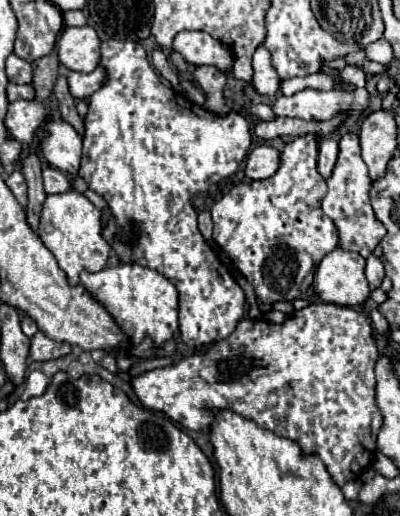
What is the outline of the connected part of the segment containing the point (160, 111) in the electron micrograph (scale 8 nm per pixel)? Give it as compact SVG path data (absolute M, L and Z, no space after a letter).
M106 40L102 42L102 56L100 56L100 66L104 68L106 72L106 82L100 90L96 90L90 100L88 100L88 114L84 118L84 154L82 154L82 166L80 166L80 176L86 180L86 184L98 192L106 202L108 202L108 208L112 212L112 218L108 220L106 224L106 230L104 230L104 236L108 240L108 244L112 246L112 254L116 254L120 258L120 262L138 262L138 264L144 264L148 268L156 268L160 274L164 274L168 280L172 280L172 284L176 286L178 290L178 322L180 322L180 336L182 336L182 342L196 348L196 346L204 346L204 344L212 344L216 340L222 340L226 338L238 324L238 320L242 318L244 314L244 292L242 288L236 284L236 280L228 274L228 270L220 264L220 260L216 258L216 254L212 252L212 248L206 244L206 240L202 238L200 230L198 230L198 224L196 224L196 216L198 212L192 208L192 196L196 196L198 192L202 190L208 190L212 184L232 176L240 162L244 160L248 148L250 148L250 142L252 142L252 132L250 132L250 124L246 120L246 116L242 114L236 114L236 112L230 112L226 116L218 116L210 110L204 110L202 106L196 104L196 112L194 112L194 104L190 100L184 100L184 96L176 96L176 92L170 88L170 86L164 86L158 72L148 64L148 58L146 58L146 50L138 44L138 42L132 42L132 40Z

